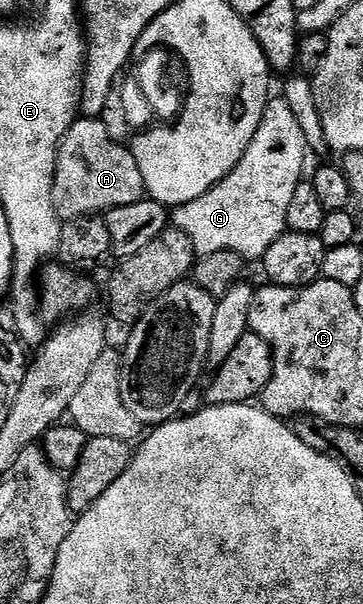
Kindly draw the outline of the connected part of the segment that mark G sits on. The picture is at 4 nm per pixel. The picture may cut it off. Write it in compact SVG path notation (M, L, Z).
M283 98L270 99L263 110L263 118L259 122L259 130L255 130L255 138L247 146L243 158L232 170L222 178L207 194L195 198L195 202L180 204L171 212L172 227L183 230L187 238L191 238L191 246L197 256L219 254L219 250L231 250L239 254L242 260L252 262L260 261L267 254L271 242L278 240L286 232L287 210L295 193L295 188L303 181L301 171L305 168L307 149L303 138L303 129L291 106Z

